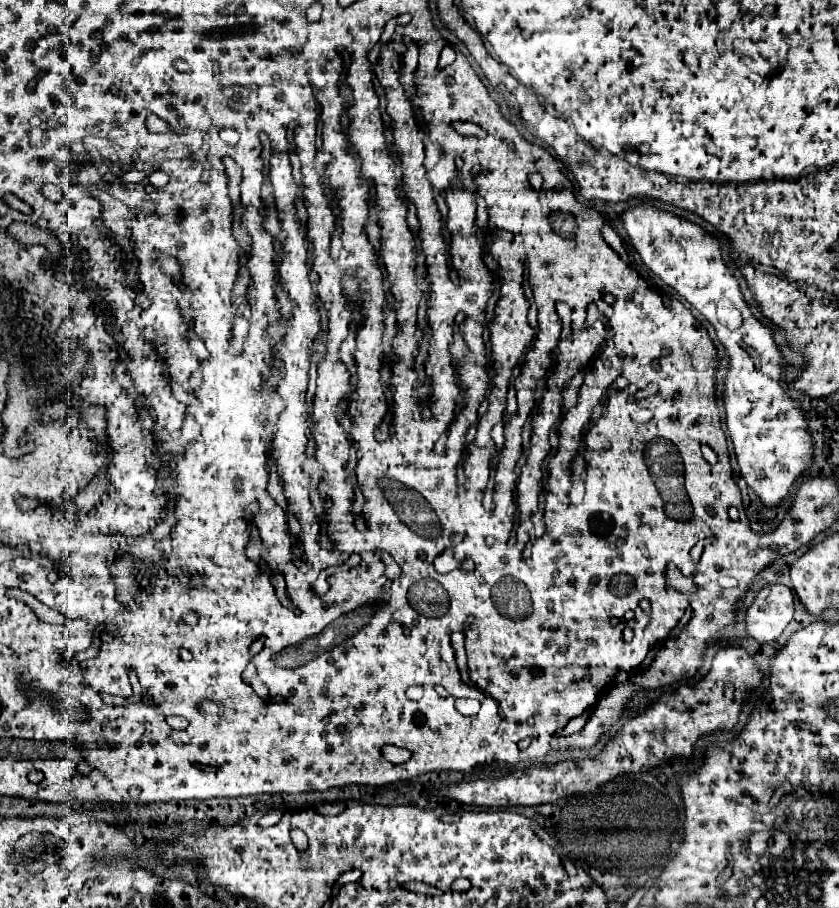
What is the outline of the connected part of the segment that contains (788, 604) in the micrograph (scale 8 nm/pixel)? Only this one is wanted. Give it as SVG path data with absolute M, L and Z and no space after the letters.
M783 584L765 586L745 616L746 630L757 642L773 642L793 618L793 592Z

